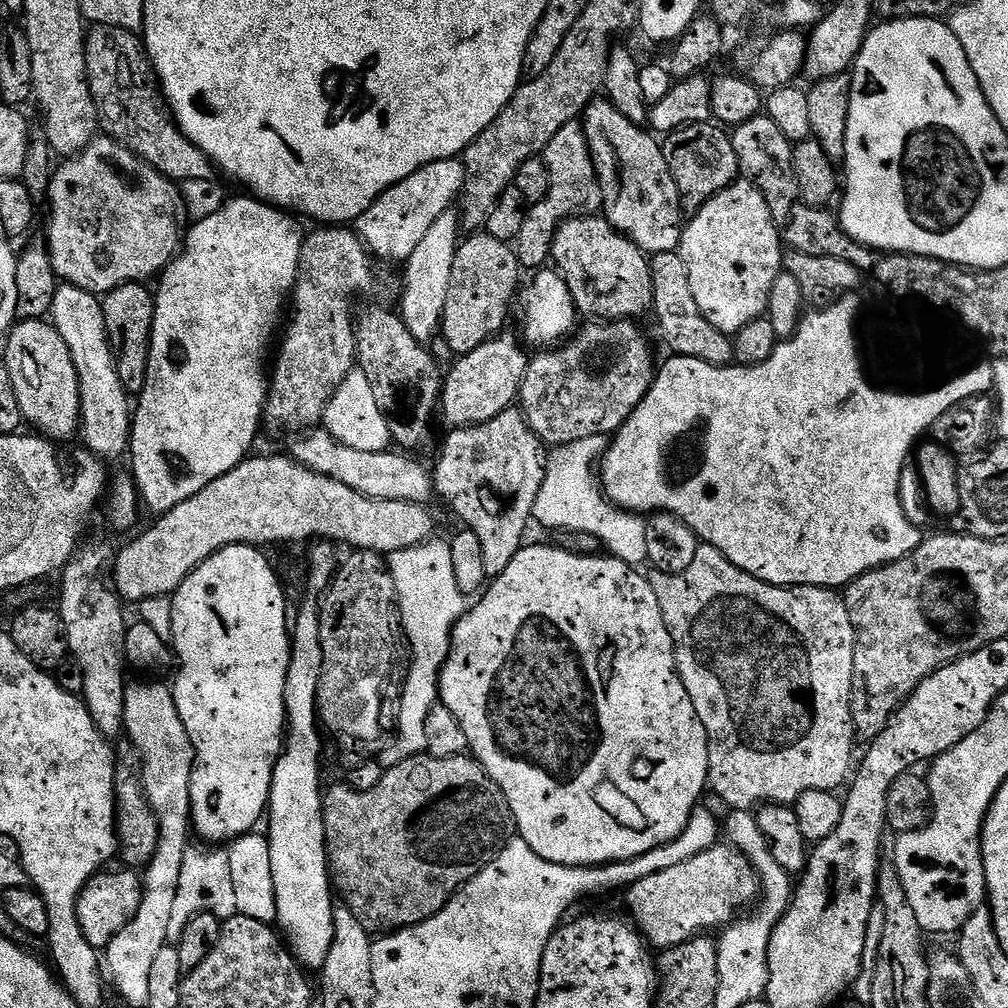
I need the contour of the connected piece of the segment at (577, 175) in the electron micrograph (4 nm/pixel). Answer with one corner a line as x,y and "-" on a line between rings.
579,119
566,122
566,126
562,126
562,130
554,134
554,138
550,138
543,150
542,159
546,162
546,170
550,174
550,190
546,190
546,198
542,198
542,202
527,209
522,230
514,241
516,257
524,270
540,270
549,263
554,234
558,226
562,226
562,222
572,220
576,216
599,213
604,207
590,146
586,142
584,125

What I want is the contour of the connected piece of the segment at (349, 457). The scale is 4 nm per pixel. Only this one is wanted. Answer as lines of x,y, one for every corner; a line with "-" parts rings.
308,430
293,440
296,441
290,449
292,459
326,478
332,478
334,482
342,482
342,486
350,486
350,490
358,490
358,494
366,494
366,498
412,502
425,506
431,505
431,500
434,500
434,485
429,469
415,464
408,457
411,455
401,454
396,450
387,452
354,450
323,430

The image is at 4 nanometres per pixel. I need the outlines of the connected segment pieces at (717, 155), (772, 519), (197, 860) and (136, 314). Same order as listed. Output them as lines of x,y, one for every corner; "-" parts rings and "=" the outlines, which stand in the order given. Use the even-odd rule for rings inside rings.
719,123
695,124
667,133
662,147
666,166
670,166
670,178
674,178
674,186
678,186
680,206
685,213
695,214
703,204
710,202
710,198
736,183
740,176
732,137
=
859,291
843,293
831,304
821,307
819,310
812,310
812,313
805,315
800,323
796,325
795,332
787,337
783,342
777,343
775,350
766,358
766,362
755,364
754,366
725,366
723,364
711,364
702,362
698,358
686,358
685,356
669,355
668,361
659,365
658,371
653,379
650,390
642,398
642,402
630,414
630,418
611,437
609,448
605,451
604,461
600,466
601,487
605,495
613,504
619,505
625,512
635,512
637,514
655,514
658,512
669,512
676,516
690,530
694,530
696,537
703,543
714,546
721,552
727,560
734,566
738,566
746,574
758,578
767,584
777,584
779,588
797,588
805,584
815,588
831,588
833,590
843,589
845,586
858,579
862,574
873,572
875,568
883,568
886,564
892,564
895,560
901,560
903,556
910,555
919,546
922,533
912,525
912,520
908,517
908,512
904,509
904,500
900,497
900,479
904,476
904,463
909,463
914,449
917,447
920,435
925,435
929,431
926,427
926,418
920,414
920,400
914,400
902,386
900,386
900,376
894,376
892,364
884,364
884,299
879,295
860,296
=
189,845
180,867
180,878
178,879
176,897
174,897
167,934
167,943
172,946
175,946
181,940
182,932
185,930
187,922
192,916
197,916
198,913
213,913
221,920
238,914
234,878
231,877
228,852
222,848
197,845
=
143,283
123,284
103,297
104,321
108,327
108,345
116,363
118,378
129,394
139,394
144,389
148,369
148,351
152,341
152,323
156,302

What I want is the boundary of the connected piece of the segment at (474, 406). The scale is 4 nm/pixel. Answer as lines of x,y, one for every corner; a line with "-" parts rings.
505,330
482,342
478,350
459,357
449,372
447,369
442,380
438,412
442,420
444,416
449,429
485,424
517,403
530,356
520,349
521,341
516,341
510,332

